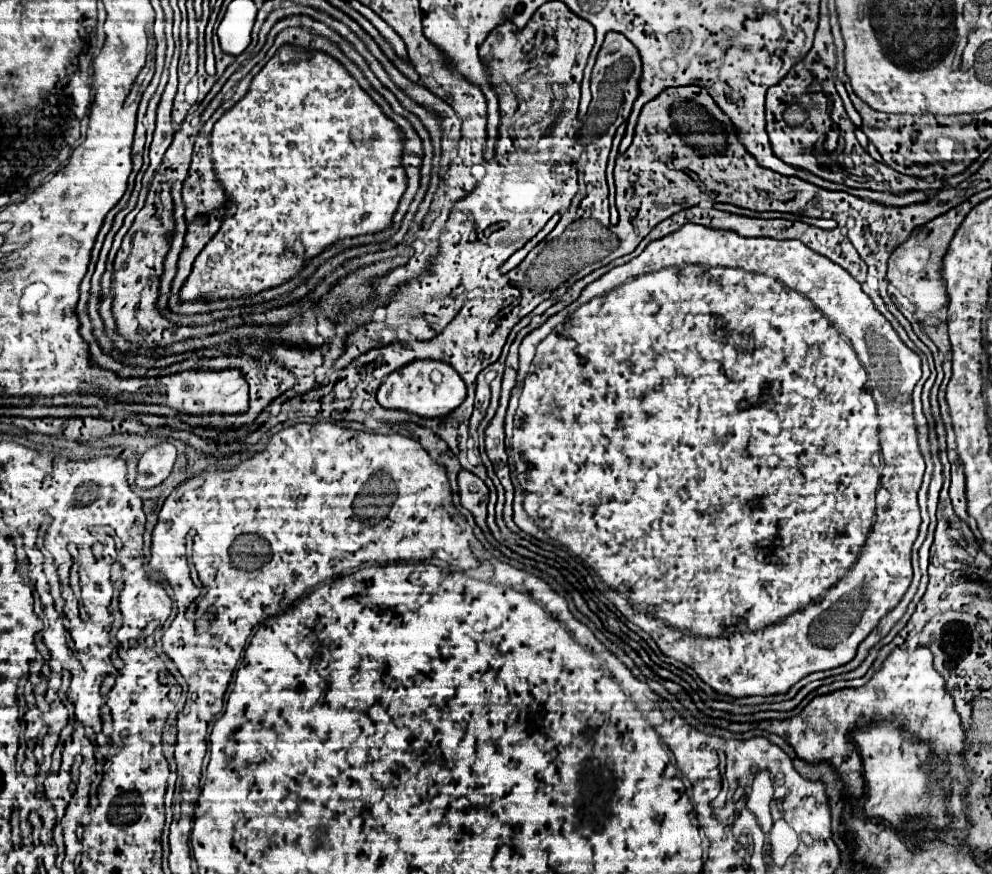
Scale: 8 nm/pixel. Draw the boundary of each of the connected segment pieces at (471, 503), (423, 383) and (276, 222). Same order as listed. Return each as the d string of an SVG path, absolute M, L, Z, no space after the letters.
M460 471L458 473L458 491L460 491L460 501L462 507L466 507L480 529L486 529L486 505L488 505L488 487L484 485L482 479L478 479L470 471Z
M412 361L410 365L394 371L388 375L388 379L382 383L382 387L378 389L378 403L386 409L400 409L400 411L408 411L420 417L446 417L448 413L452 413L456 407L460 407L460 403L466 397L466 385L460 379L460 375L444 361Z
M282 45L276 53L276 59L270 59L258 75L254 75L248 93L232 107L228 109L214 125L212 129L212 163L214 163L214 175L218 183L224 187L224 195L228 197L228 217L222 219L222 225L218 233L206 243L202 249L202 255L208 259L194 261L194 267L190 271L190 277L184 281L180 289L180 301L214 301L214 299L230 299L230 297L248 297L262 293L266 289L278 287L292 277L296 277L304 265L320 255L324 249L328 249L332 243L346 239L346 237L360 237L360 235L372 235L388 229L392 225L392 217L398 209L398 203L408 187L406 169L402 165L404 157L404 133L402 129L384 115L382 107L358 85L358 81L346 71L346 67L334 59L332 55L318 51L318 49L304 49L298 45Z

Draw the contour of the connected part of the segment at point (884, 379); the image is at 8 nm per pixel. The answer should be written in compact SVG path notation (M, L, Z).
M694 223L682 225L678 231L658 241L652 241L632 261L610 269L600 279L586 285L574 303L564 307L560 313L552 315L544 325L540 325L538 329L534 329L522 339L520 367L518 367L518 379L516 379L518 383L511 392L504 423L505 445L509 448L512 438L516 479L522 489L522 493L514 493L514 523L522 527L524 533L540 541L558 543L558 545L562 543L562 547L566 545L570 551L574 551L574 555L578 555L588 567L592 567L602 577L606 585L604 587L600 585L600 589L616 605L616 609L628 621L632 621L642 631L646 631L666 657L678 659L684 665L692 667L696 675L714 691L730 697L788 693L788 689L796 685L802 677L814 671L826 671L852 661L858 645L880 623L880 619L900 603L900 599L910 587L910 581L912 581L910 551L918 537L918 527L920 527L918 491L924 475L924 459L918 451L916 425L912 417L912 389L918 383L920 375L922 375L920 357L904 345L904 341L894 331L890 321L874 307L872 299L860 289L858 281L846 269L832 263L828 257L822 257L820 253L806 249L806 245L802 245L802 241L798 239L778 241L770 237L742 237L734 231L712 229L712 227L702 227Z

